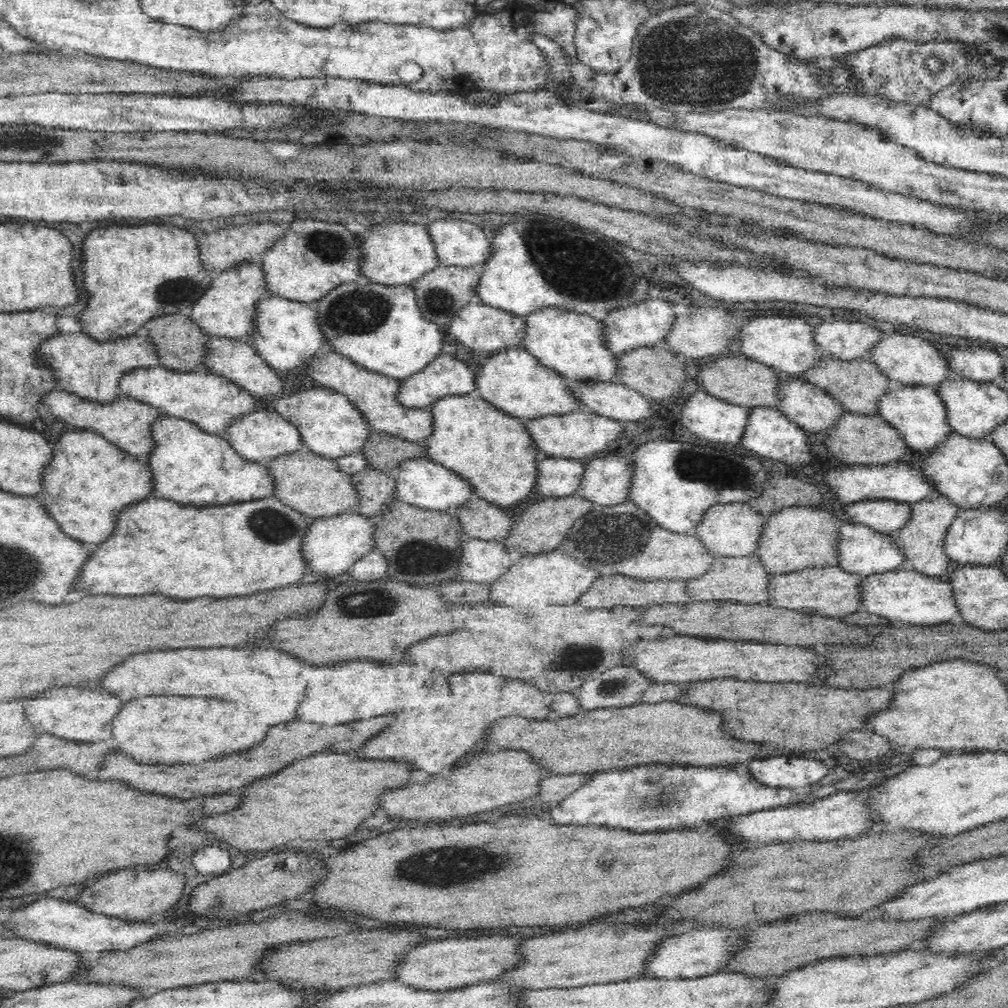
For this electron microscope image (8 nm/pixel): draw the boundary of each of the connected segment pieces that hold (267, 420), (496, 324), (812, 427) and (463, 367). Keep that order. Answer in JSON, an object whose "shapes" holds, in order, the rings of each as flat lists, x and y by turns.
{"shapes":[[[252,411,238,416,236,420,232,420,232,425,226,430,224,438,230,443,230,447,234,448,243,459,249,461,260,462,288,452,303,450,302,439,300,439,298,429,276,411]],[[469,303,461,309,456,317,448,324,448,329,454,334,457,342,464,342,466,348,472,348,476,352,498,352,502,348,510,346,520,346,522,336,526,331,525,318,521,315,502,311,498,308,487,306,486,304]],[[787,376,778,382,776,408,805,432,821,434,845,411,823,388]],[[441,354,432,360,426,368,422,368,420,372,410,374,408,378,404,378,400,382,396,399,398,403,406,408,424,408,431,407,436,400,446,396,456,396,464,394,473,394,476,388,474,383,474,373,461,359,459,354]]]}

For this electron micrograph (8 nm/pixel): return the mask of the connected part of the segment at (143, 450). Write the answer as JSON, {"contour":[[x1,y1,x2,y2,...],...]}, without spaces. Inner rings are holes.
{"contour":[[55,389,48,391,46,396,42,398,42,405,71,429,94,431,135,457,143,454,150,455,152,452,154,441,150,437,151,425,162,415,158,409,150,404,121,395,112,402,102,404,83,399,81,396,64,389,60,392]]}

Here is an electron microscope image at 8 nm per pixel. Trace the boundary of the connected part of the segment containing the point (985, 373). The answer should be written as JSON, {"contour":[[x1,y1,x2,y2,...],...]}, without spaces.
{"contour":[[954,348,954,350,944,350,942,354,948,365,949,374,957,378,970,379,978,382,999,382,1006,357,1000,352,995,352,986,348]]}

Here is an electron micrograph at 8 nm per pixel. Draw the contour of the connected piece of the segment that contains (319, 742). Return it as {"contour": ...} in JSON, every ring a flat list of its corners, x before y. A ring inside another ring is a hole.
{"contour":[[392,714,376,716,370,720,350,722,350,724,338,724,338,726,326,726,326,724,308,724,300,720,292,720,286,724,278,724,270,728,268,736,252,750,222,756,218,760,210,760,204,764,176,764,176,766,164,766,164,764,136,764,132,758,128,758,122,750,112,750,106,762,102,764,102,770,98,774,100,780,122,780,130,788,146,790,170,798,190,800,194,796,208,796,208,794,220,794,228,792,230,788,242,788,246,784,252,784,254,780,260,780,266,774,282,770,286,764,292,764,294,760,302,760,316,752,350,752,360,750,366,740,382,732,382,728,388,728,394,722]]}

